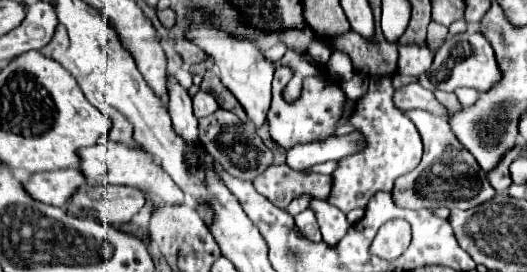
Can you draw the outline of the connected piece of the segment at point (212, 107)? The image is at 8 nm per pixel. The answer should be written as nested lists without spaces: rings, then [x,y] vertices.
[[[198,91],[194,97],[192,97],[192,105],[194,105],[194,115],[200,119],[200,117],[208,117],[212,115],[216,109],[218,109],[218,103],[216,99],[210,95],[210,93],[204,93],[204,91]]]

